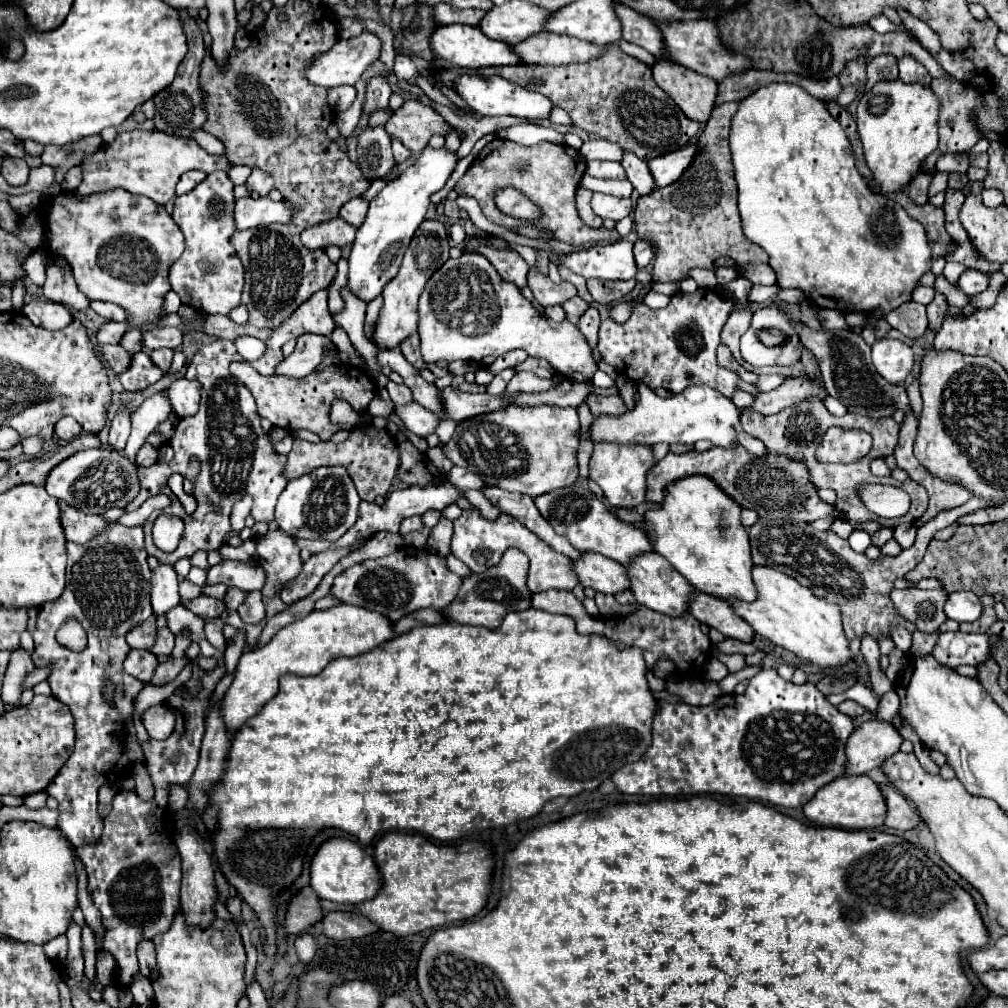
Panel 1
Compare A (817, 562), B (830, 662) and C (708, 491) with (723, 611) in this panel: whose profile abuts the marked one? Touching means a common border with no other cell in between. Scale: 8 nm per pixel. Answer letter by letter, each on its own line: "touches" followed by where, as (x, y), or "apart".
A: apart
B: touches (741, 617)
C: touches (712, 596)

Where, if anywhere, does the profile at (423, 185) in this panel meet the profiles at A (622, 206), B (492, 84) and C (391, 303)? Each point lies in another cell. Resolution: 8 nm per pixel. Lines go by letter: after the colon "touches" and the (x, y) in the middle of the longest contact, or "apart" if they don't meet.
A: apart
B: apart
C: touches (402, 258)

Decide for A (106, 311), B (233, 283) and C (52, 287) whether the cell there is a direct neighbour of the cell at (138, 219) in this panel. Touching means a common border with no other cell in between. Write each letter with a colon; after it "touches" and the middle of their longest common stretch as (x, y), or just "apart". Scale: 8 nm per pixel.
A: touches (115, 304)
B: touches (181, 253)
C: touches (73, 276)

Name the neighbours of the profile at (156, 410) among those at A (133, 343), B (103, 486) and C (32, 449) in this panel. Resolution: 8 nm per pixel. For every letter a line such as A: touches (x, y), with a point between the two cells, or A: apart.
A: apart
B: touches (127, 457)
C: apart

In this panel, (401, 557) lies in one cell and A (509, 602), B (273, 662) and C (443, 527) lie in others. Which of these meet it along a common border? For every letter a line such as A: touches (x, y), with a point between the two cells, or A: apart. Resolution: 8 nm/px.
A: touches (456, 595)
B: touches (367, 609)
C: touches (436, 552)

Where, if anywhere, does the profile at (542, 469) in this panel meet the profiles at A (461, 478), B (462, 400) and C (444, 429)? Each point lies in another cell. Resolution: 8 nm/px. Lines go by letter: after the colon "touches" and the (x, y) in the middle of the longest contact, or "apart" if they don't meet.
A: touches (472, 472)
B: touches (479, 415)
C: touches (451, 435)

